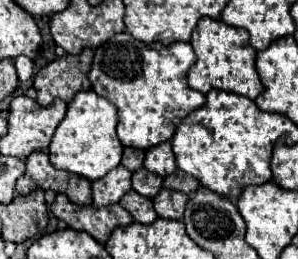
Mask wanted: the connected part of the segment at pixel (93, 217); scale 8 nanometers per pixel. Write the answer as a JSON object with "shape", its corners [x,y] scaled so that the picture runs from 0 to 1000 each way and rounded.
{"shape":[[[188,753],[188,776],[168,792],[168,815],[208,846],[235,884],[248,892],[289,892],[302,900],[329,938],[356,938],[369,900],[403,876],[403,869],[436,869],[450,846],[443,830],[409,807],[396,784],[362,792],[362,799],[262,799],[235,784],[221,753]]]}

